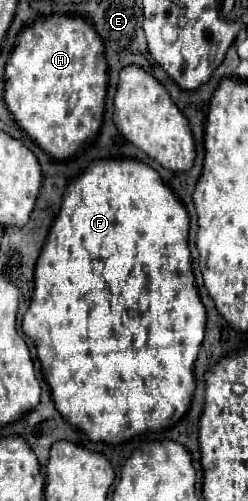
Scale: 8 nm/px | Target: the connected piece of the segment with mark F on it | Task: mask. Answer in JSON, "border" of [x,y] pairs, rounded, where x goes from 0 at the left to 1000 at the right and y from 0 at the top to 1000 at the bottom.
{"border":[[[528,315],[480,319],[383,319],[319,355],[302,355],[254,391],[246,419],[198,459],[190,483],[165,499],[165,511],[141,531],[141,583],[117,619],[93,631],[93,663],[149,683],[149,711],[173,731],[173,747],[206,770],[222,814],[254,826],[254,834],[294,846],[302,854],[335,858],[367,882],[423,882],[423,886],[496,886],[577,862],[657,858],[746,830],[770,810],[770,794],[786,782],[786,747],[778,731],[819,683],[827,667],[827,611],[802,599],[786,579],[786,555],[770,539],[762,491],[754,491],[754,463],[762,463],[762,431],[698,387],[698,379],[657,367],[649,351],[593,327]]]}

